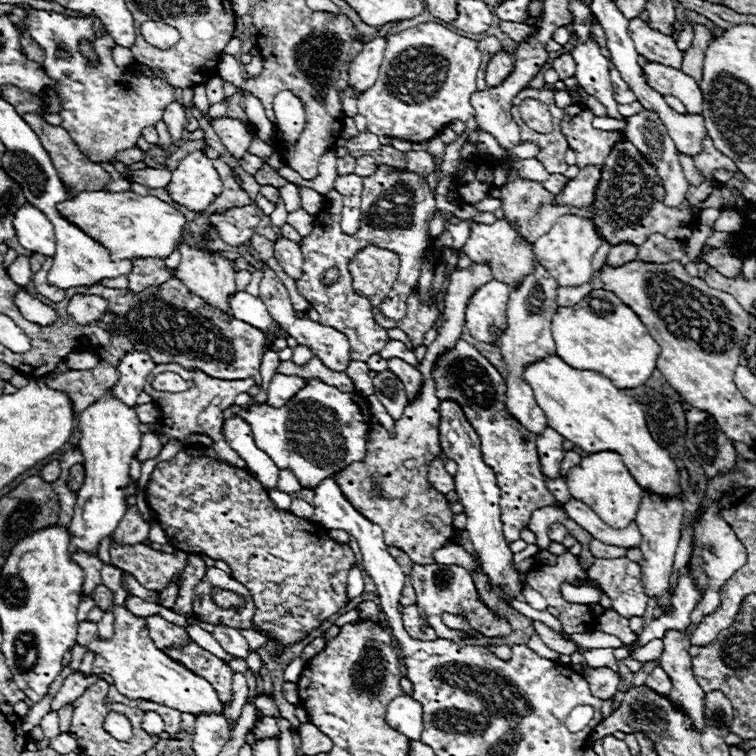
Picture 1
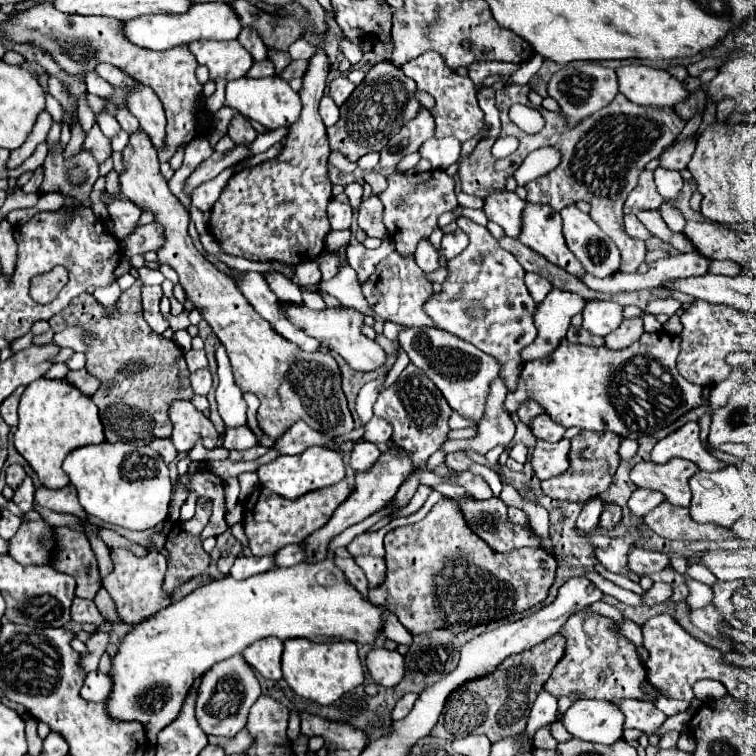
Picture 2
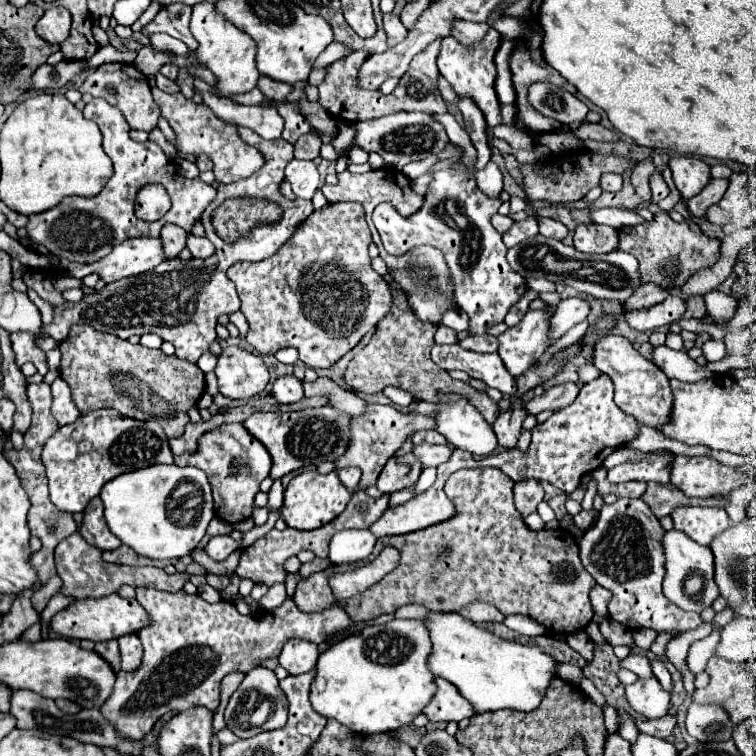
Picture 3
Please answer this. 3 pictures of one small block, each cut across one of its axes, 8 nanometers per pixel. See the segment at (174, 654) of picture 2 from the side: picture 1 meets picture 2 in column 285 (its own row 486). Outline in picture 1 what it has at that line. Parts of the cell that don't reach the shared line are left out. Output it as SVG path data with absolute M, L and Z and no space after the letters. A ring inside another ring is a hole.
M596 452L582 458L582 462L566 474L566 484L570 488L572 498L590 506L608 526L624 528L630 522L634 522L636 512L640 508L640 500L642 500L642 488L624 466L620 454Z

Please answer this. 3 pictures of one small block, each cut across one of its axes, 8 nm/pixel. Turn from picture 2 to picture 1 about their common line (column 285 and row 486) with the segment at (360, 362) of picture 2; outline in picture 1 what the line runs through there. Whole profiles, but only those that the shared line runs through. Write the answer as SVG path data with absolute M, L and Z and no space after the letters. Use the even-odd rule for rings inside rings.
M320 378L306 380L306 386L282 408L256 404L244 410L232 404L230 410L252 426L254 442L260 450L272 456L278 468L290 468L302 488L314 488L320 480L334 476L348 464L364 460L366 434L370 416L364 396L356 392L340 392Z

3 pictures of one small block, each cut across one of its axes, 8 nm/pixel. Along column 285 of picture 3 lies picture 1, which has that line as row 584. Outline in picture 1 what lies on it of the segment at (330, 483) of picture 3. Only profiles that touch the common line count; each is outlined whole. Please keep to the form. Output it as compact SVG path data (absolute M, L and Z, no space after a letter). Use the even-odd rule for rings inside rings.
M450 400L440 402L438 432L440 432L440 446L442 446L444 456L448 456L450 460L454 460L458 464L458 472L454 476L456 492L458 492L458 500L462 502L464 512L468 516L466 532L468 532L468 540L474 546L476 556L482 562L482 572L488 576L490 586L500 586L502 594L506 594L510 598L518 598L522 594L522 584L520 584L520 574L514 572L510 566L514 554L510 552L510 546L502 534L502 520L500 520L500 506L498 506L500 488L496 484L494 472L482 460L478 434L472 428L472 424L466 420L460 406Z

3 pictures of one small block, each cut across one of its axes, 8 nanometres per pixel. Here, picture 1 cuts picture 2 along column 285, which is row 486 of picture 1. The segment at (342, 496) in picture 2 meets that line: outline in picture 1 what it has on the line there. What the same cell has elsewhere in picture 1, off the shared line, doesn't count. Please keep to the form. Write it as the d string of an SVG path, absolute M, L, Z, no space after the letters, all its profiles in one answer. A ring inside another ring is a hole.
M458 340L454 348L446 350L436 360L436 364L432 368L432 378L436 382L436 396L440 400L454 400L464 410L464 416L468 418L472 428L476 428L476 434L480 436L480 450L482 450L484 462L494 470L496 484L502 490L502 494L500 494L500 512L502 512L504 536L506 536L508 544L520 540L520 532L524 528L528 528L530 514L534 510L558 504L554 494L546 488L546 482L544 482L544 476L542 476L540 458L538 458L538 452L536 452L536 434L526 430L514 416L510 416L510 412L506 410L506 404L504 404L504 398L506 398L506 382L504 382L504 378L472 344L468 344L464 340Z

